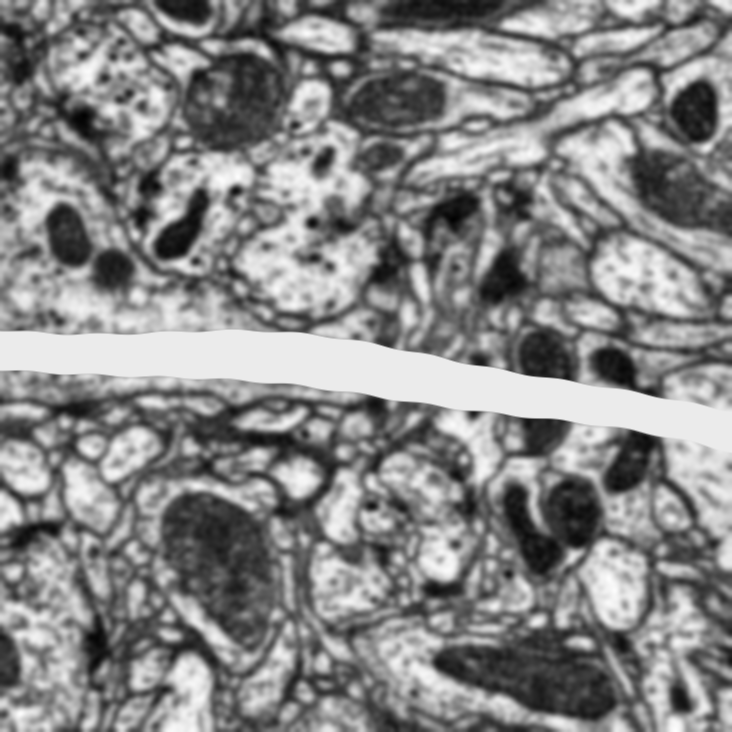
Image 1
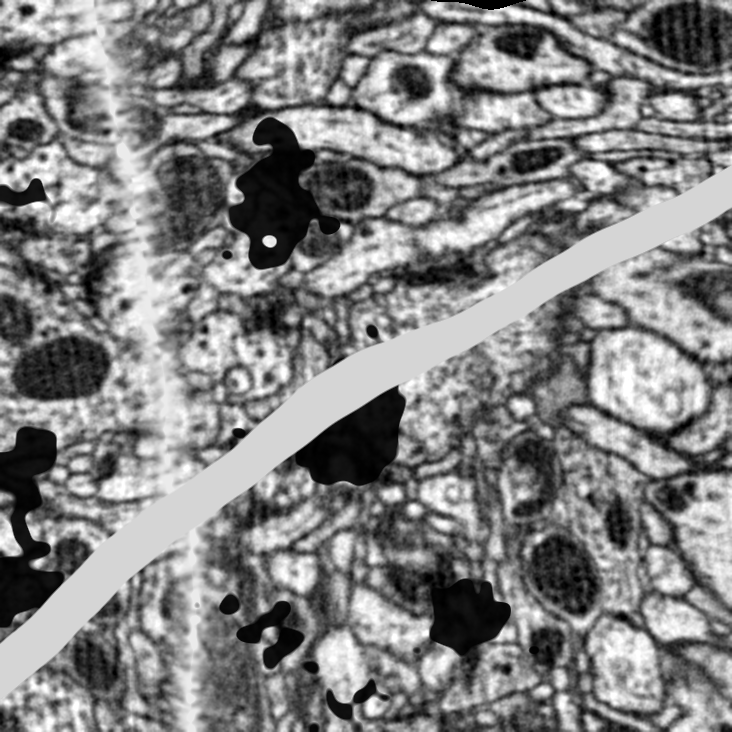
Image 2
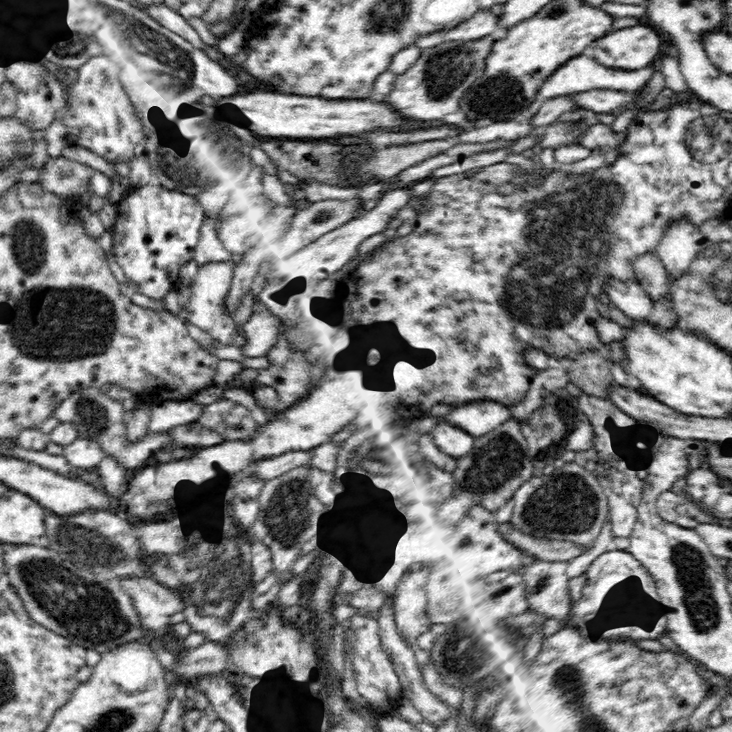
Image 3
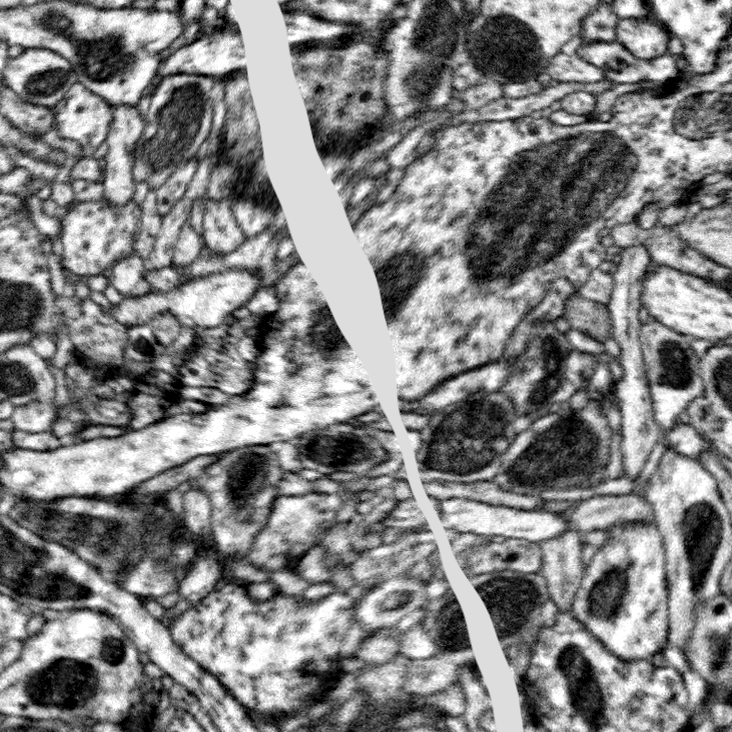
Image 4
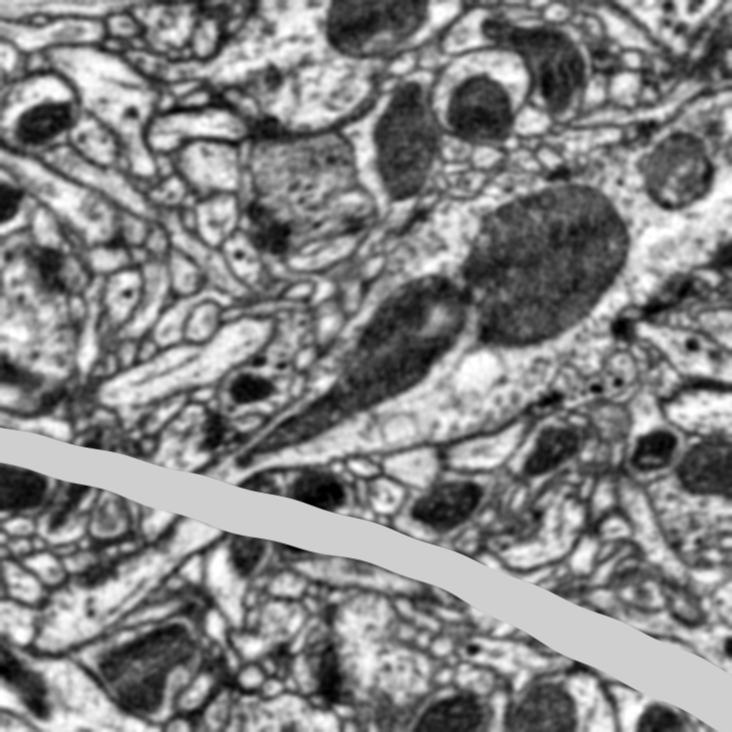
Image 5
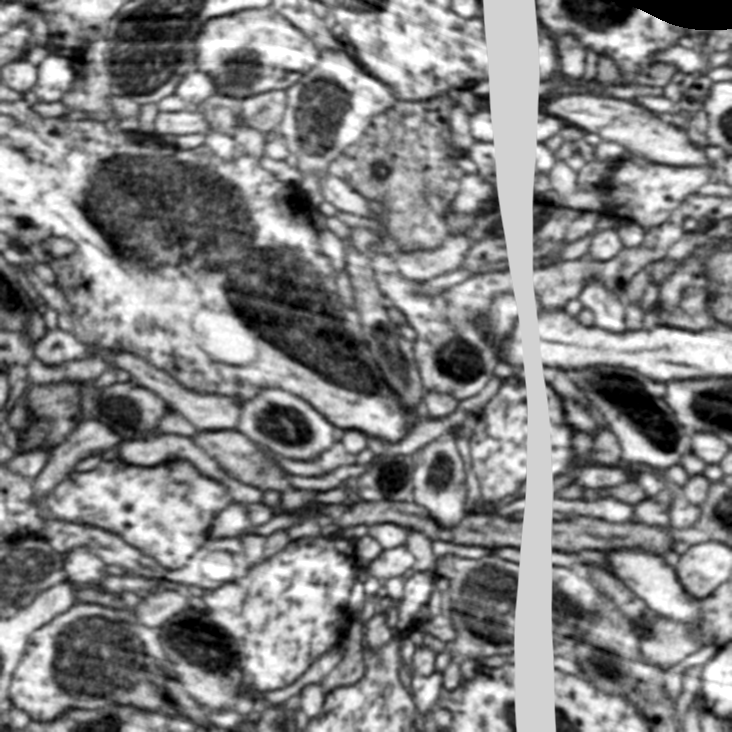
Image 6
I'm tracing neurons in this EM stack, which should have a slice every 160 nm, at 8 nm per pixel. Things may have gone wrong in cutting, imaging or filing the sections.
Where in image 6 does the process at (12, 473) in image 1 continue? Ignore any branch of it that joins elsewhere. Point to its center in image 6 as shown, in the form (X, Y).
(706, 568)

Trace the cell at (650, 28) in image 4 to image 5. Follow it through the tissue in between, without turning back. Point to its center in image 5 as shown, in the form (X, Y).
(623, 89)

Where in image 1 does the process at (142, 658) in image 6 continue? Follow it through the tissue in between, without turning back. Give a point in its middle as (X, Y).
(616, 578)

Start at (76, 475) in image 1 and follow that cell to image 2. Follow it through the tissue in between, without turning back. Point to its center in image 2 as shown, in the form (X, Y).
(81, 551)

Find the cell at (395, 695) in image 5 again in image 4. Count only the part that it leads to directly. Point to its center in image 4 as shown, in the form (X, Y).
(411, 515)

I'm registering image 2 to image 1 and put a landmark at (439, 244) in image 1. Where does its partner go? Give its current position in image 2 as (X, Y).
(385, 324)

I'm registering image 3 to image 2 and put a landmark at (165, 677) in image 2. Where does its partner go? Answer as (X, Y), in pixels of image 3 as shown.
(152, 596)

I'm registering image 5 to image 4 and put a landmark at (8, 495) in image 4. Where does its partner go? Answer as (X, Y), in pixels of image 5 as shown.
(41, 614)

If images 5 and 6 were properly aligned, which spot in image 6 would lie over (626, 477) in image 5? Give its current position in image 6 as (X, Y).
(52, 458)

